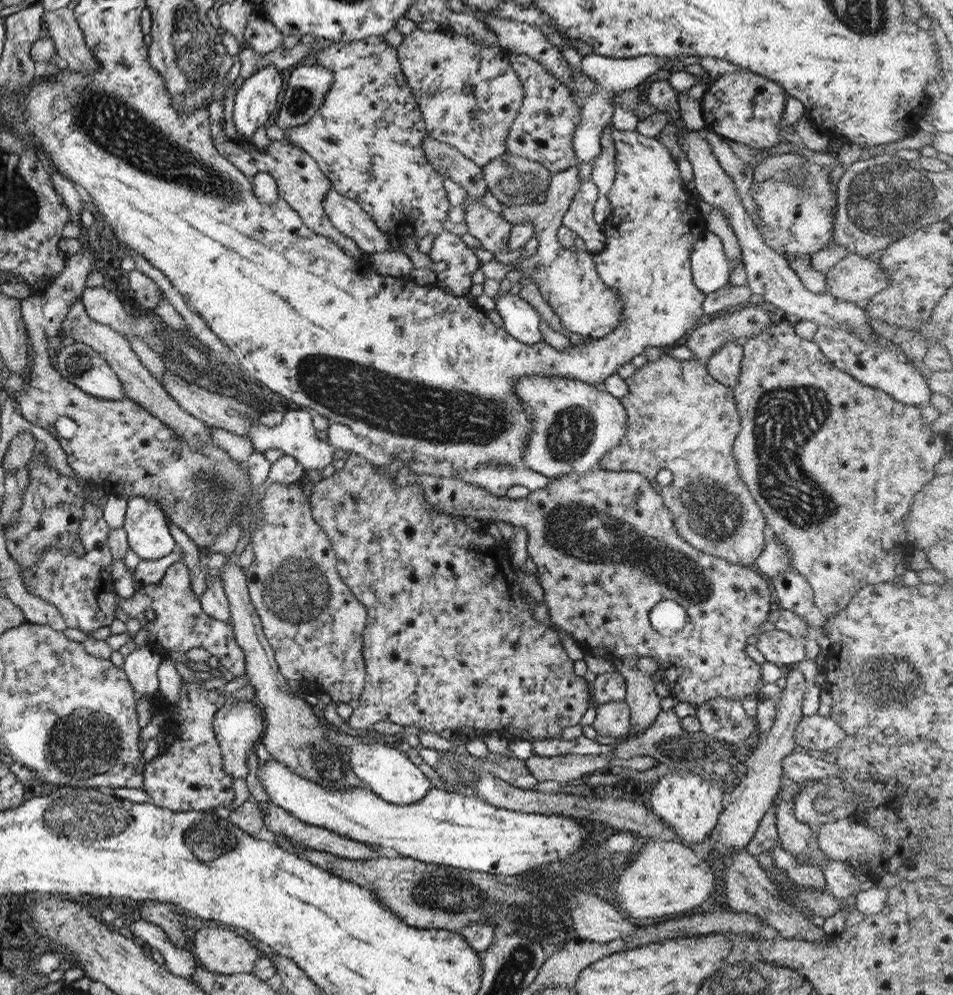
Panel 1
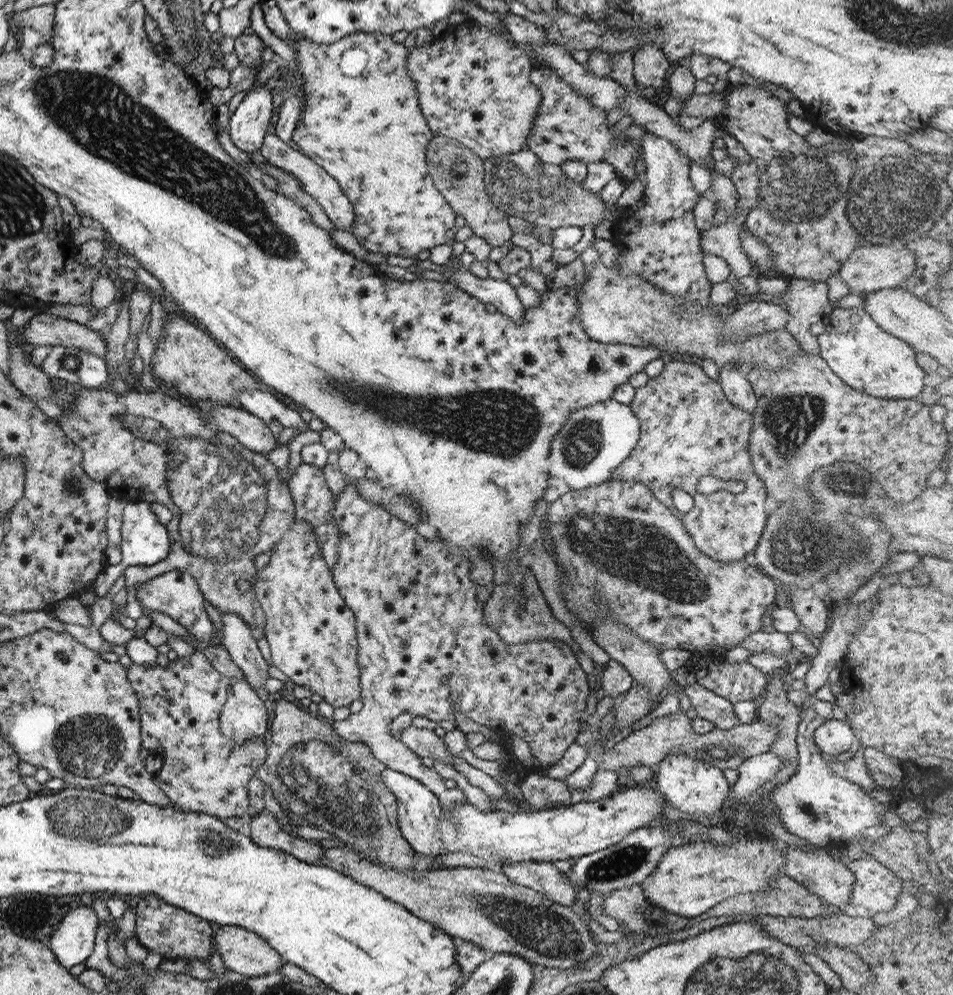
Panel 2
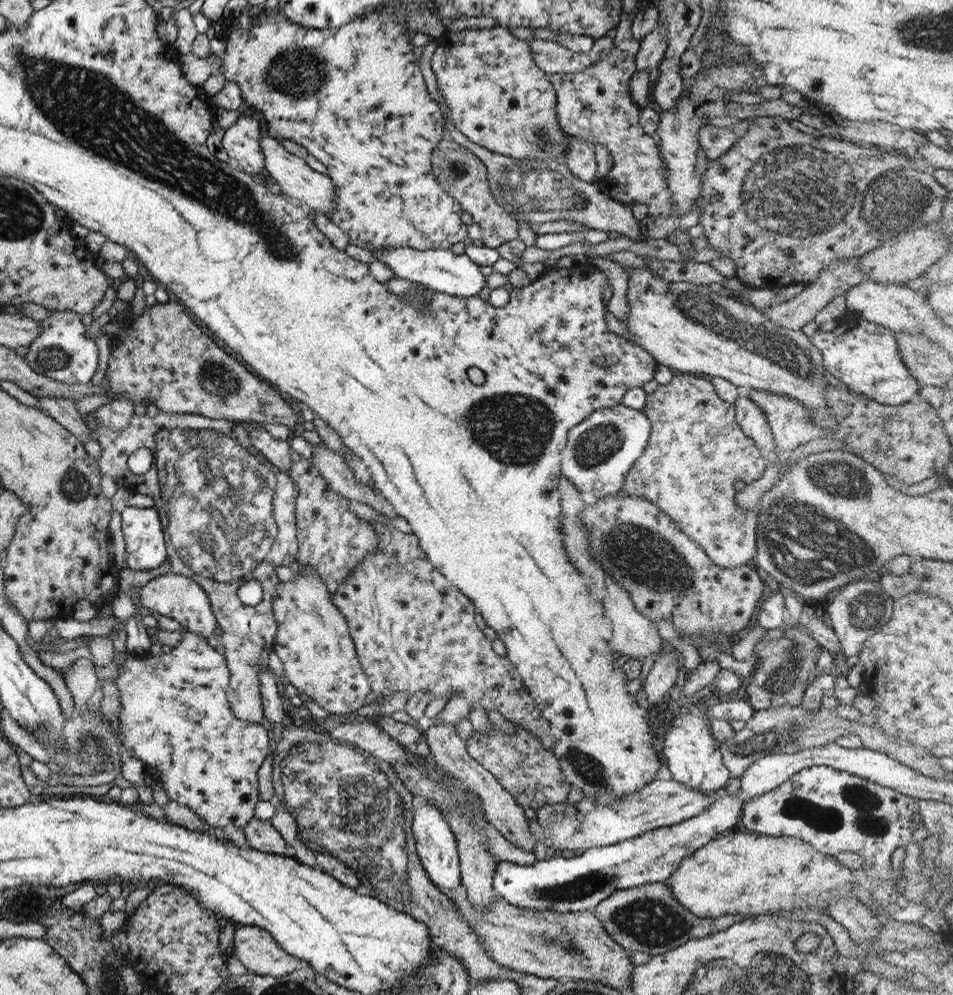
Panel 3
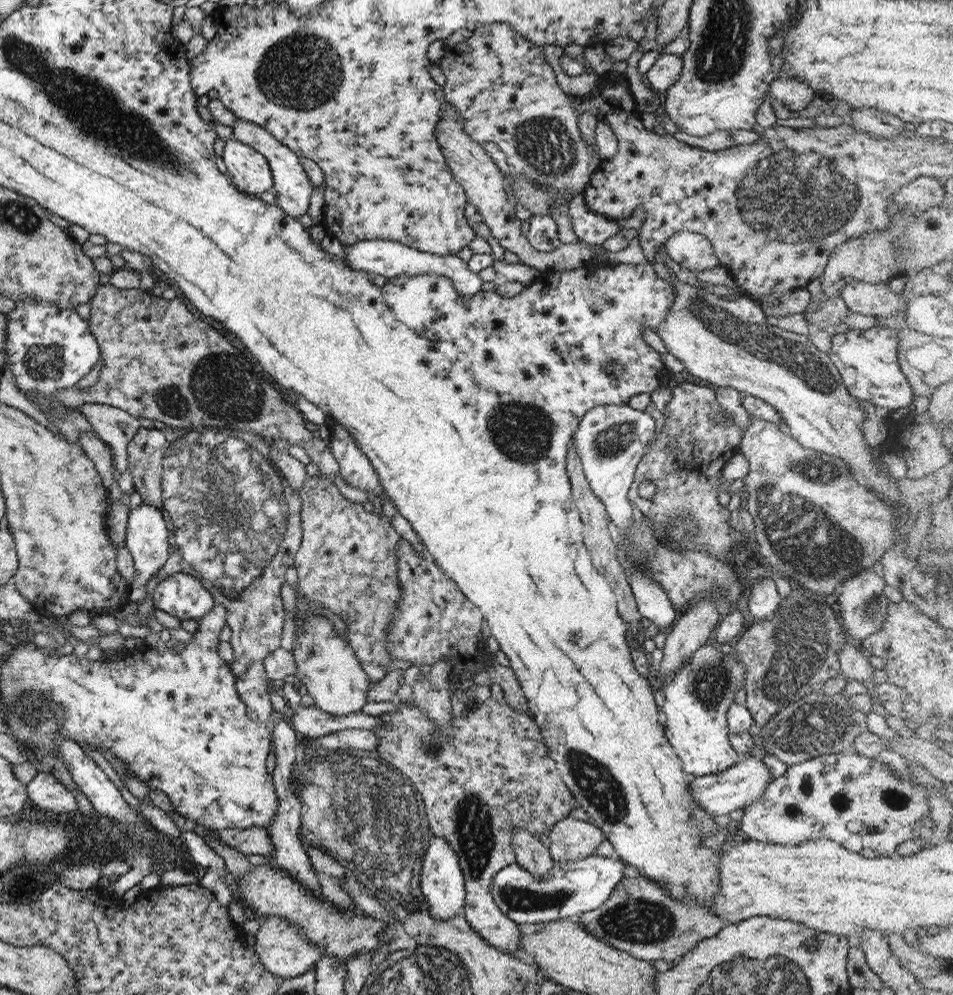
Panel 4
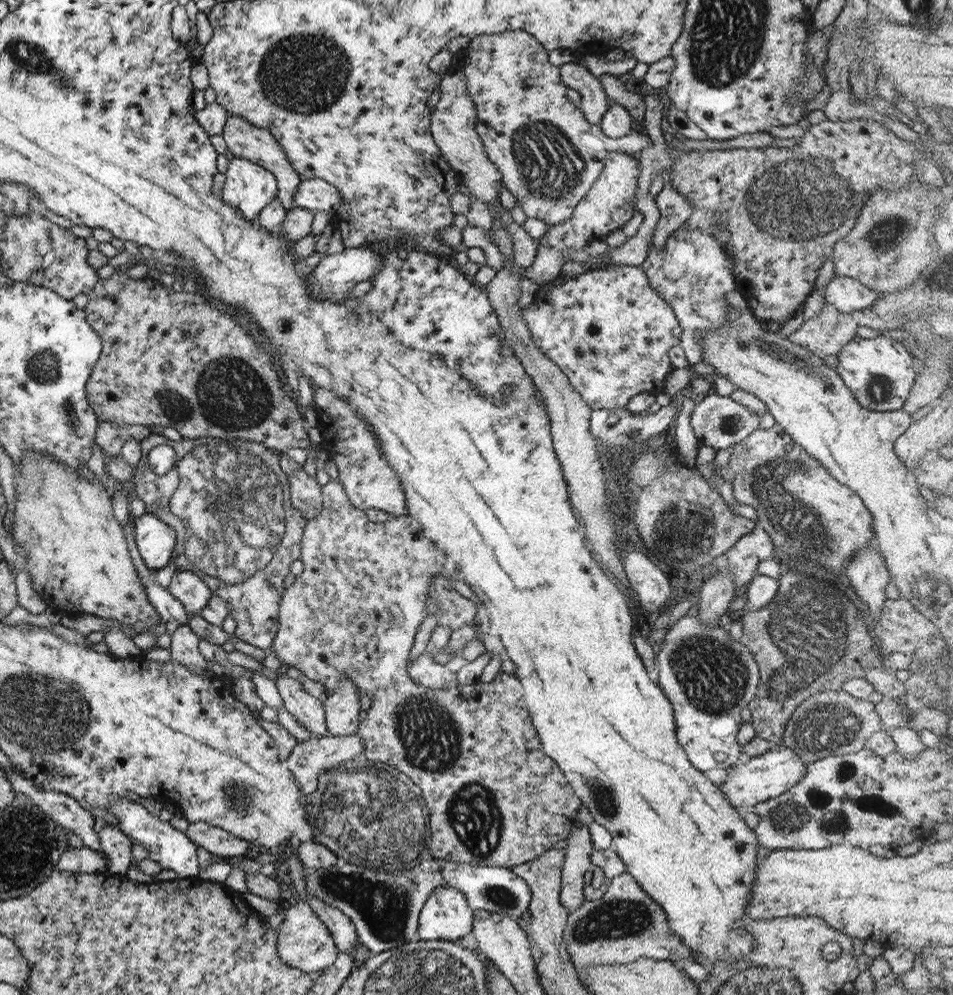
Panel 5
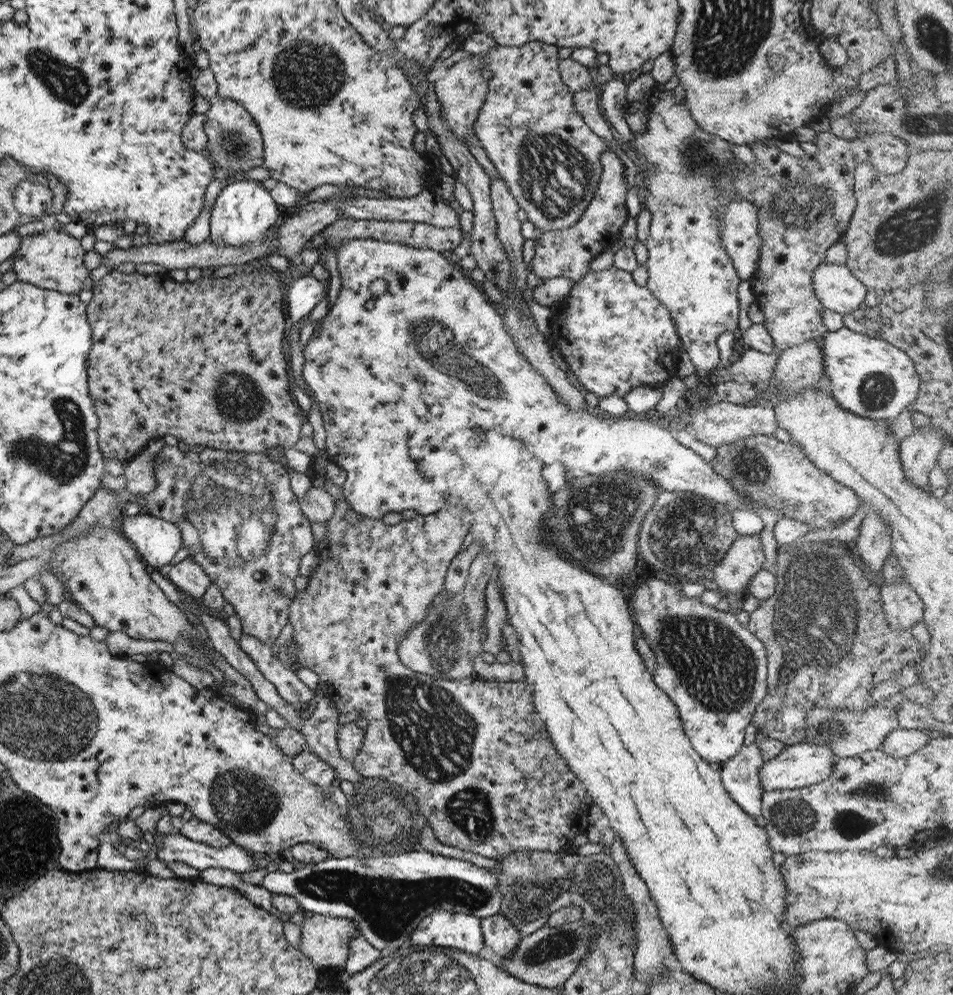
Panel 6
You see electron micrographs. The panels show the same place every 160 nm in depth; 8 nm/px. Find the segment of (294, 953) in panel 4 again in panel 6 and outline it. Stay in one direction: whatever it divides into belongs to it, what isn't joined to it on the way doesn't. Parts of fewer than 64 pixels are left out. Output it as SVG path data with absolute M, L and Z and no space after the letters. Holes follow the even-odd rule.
M304 913L300 926L299 950L316 967L343 968L348 957L350 938L359 927L349 919Z

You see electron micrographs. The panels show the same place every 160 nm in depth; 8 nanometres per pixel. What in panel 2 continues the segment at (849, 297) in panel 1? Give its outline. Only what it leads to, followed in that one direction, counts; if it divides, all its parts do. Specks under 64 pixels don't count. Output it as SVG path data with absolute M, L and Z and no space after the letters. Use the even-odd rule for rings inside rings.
M885 243L881 245L860 245L839 267L837 276L845 282L853 294L865 294L901 286L902 282L914 271L915 258L913 252L903 248L901 244Z

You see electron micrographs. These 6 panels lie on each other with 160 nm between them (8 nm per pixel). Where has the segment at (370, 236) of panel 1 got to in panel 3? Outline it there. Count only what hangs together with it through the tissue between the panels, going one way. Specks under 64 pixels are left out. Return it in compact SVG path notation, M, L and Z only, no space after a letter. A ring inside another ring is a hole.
M267 136L259 138L259 147L263 154L265 172L277 183L275 191L285 196L289 201L301 204L306 210L310 208L310 210L317 210L323 214L332 211L334 189L331 181L329 181L329 176L314 172L303 159L290 154L280 146L279 141Z

